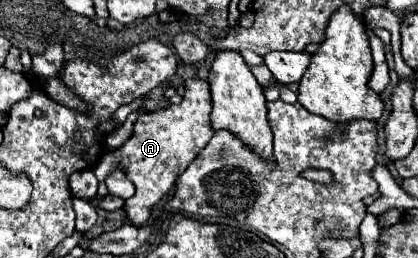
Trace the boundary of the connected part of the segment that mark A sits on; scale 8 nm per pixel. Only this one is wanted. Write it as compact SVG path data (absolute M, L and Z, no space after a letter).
M191 78L186 80L181 103L142 113L134 125L134 135L116 151L104 153L96 167L92 167L92 171L98 181L104 181L110 171L114 171L116 167L124 167L128 179L136 187L136 193L124 201L122 209L126 211L130 225L144 227L144 223L150 219L150 209L174 187L176 179L208 145L212 135L214 131L210 129L210 87L202 79Z

